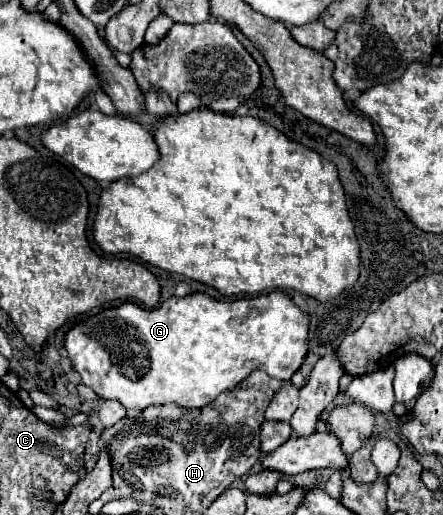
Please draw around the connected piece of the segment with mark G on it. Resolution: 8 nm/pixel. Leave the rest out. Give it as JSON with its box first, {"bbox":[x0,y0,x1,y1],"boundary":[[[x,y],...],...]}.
{"bbox":[65,290,309,410],"boundary":[[[275,290],[269,294],[261,294],[261,296],[253,296],[253,298],[237,298],[237,300],[215,300],[207,294],[189,294],[185,298],[169,298],[163,302],[163,306],[147,310],[141,308],[133,302],[125,302],[117,308],[111,310],[103,310],[97,316],[91,316],[89,320],[75,324],[67,336],[65,336],[65,350],[69,354],[69,358],[73,360],[73,368],[81,374],[81,380],[85,386],[93,388],[97,392],[99,398],[105,400],[119,400],[127,410],[145,410],[149,406],[165,406],[165,404],[177,404],[181,408],[201,408],[211,404],[221,392],[225,392],[227,388],[235,388],[241,380],[245,380],[253,370],[263,370],[265,374],[269,374],[275,380],[291,380],[291,376],[301,368],[303,358],[307,354],[307,342],[309,342],[309,314],[303,312],[299,306],[293,304],[293,300],[289,298],[289,294]]]}

